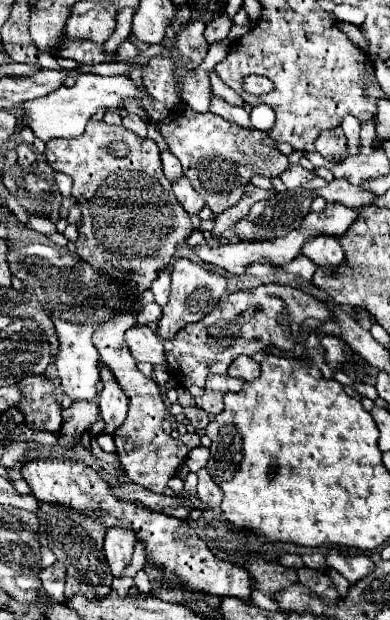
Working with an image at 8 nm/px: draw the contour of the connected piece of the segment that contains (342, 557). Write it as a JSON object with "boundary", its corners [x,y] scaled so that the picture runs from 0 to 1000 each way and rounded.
{"boundary":[[[846,884],[836,894],[836,910],[841,916],[867,919],[892,939],[908,942],[908,935],[923,935],[954,923],[959,910],[938,894],[892,894],[887,887]]]}

